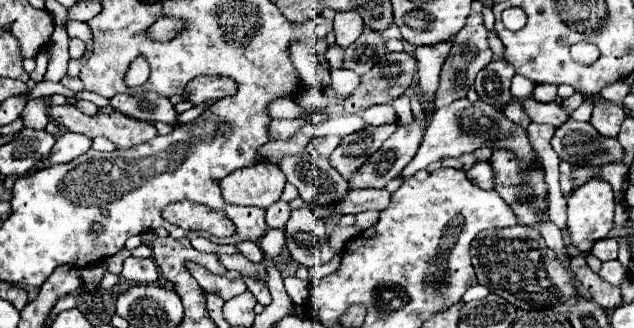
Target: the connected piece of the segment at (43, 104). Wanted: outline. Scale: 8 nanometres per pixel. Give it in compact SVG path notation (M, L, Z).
M34 99L28 101L22 115L20 115L24 127L30 129L44 129L48 123L48 99Z

